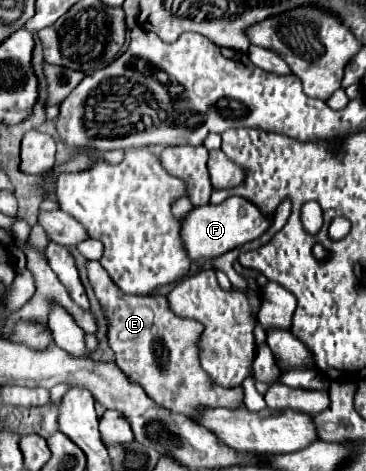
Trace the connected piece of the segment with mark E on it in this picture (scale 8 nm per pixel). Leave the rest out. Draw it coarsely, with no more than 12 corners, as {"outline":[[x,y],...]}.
{"outline":[[86,260],[116,366],[160,406],[240,408],[200,368],[202,324]]}

